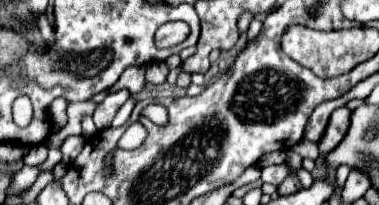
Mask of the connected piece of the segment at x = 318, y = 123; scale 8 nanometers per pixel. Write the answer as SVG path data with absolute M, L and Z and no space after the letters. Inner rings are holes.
M343 94L343 96L337 98L337 100L327 100L327 102L319 104L319 106L315 108L315 112L313 112L309 124L307 124L305 140L313 142L313 144L319 144L321 138L323 138L323 134L325 134L325 130L327 130L327 124L329 124L329 116L331 116L331 112L333 112L335 108L339 108L339 106L345 106L347 102L349 102L349 96Z

